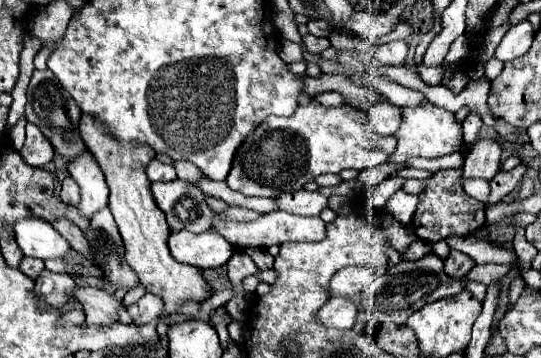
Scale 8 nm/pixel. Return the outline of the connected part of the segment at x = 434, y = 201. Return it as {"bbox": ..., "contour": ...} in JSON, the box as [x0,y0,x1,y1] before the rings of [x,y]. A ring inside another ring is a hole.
{"bbox":[413,170,485,242],"contour":[[[439,170],[425,178],[425,188],[419,194],[419,204],[413,214],[413,230],[425,242],[437,242],[451,234],[469,236],[485,224],[485,204],[471,198],[461,188],[461,170]]]}

